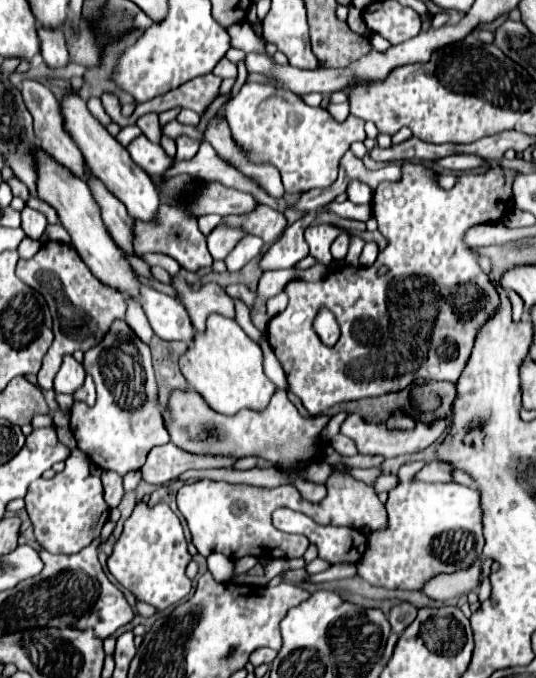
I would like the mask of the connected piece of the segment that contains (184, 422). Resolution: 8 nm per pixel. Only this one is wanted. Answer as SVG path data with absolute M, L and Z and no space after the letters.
M173 392L169 400L169 434L171 442L193 454L229 454L229 456L259 456L277 464L287 474L303 468L319 454L319 432L329 422L327 416L301 416L287 398L287 392L275 392L263 412L243 410L235 416L223 416L207 406L195 392Z

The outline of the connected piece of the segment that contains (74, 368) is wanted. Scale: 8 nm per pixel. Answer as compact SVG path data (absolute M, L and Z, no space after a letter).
M65 356L63 368L59 370L59 374L55 378L55 392L73 396L83 386L83 380L85 380L83 364L79 364L73 356Z

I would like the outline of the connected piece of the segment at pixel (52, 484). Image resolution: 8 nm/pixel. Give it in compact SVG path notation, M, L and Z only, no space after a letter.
M79 448L71 450L71 456L65 460L65 470L53 480L39 478L31 484L31 492L25 496L25 510L35 526L37 542L51 554L79 552L101 534L103 524L109 520L101 480L91 474L89 458Z

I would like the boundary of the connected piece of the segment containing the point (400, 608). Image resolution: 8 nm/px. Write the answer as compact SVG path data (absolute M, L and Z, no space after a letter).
M402 602L397 606L393 606L388 616L392 632L400 636L416 616L417 608L409 602Z

